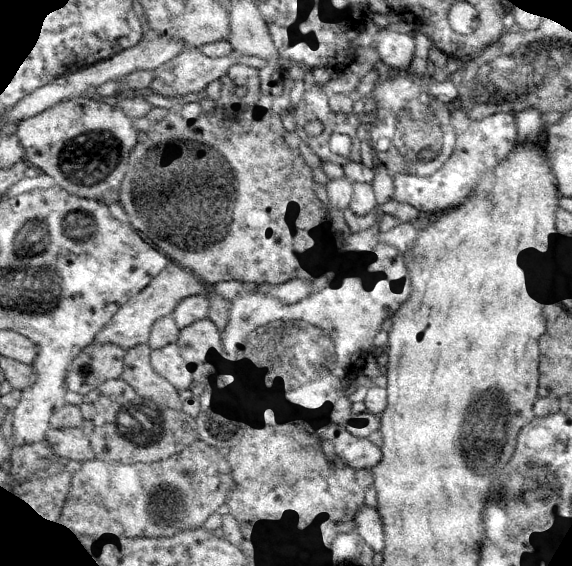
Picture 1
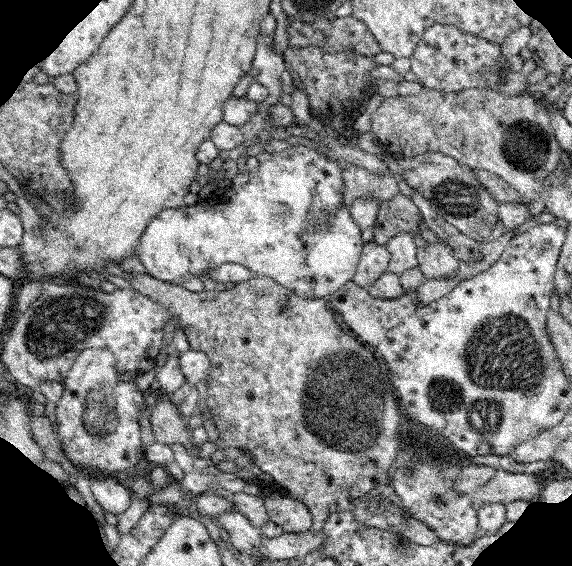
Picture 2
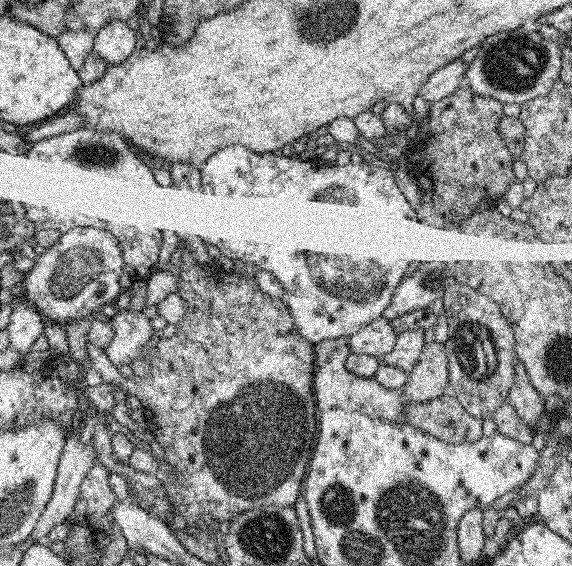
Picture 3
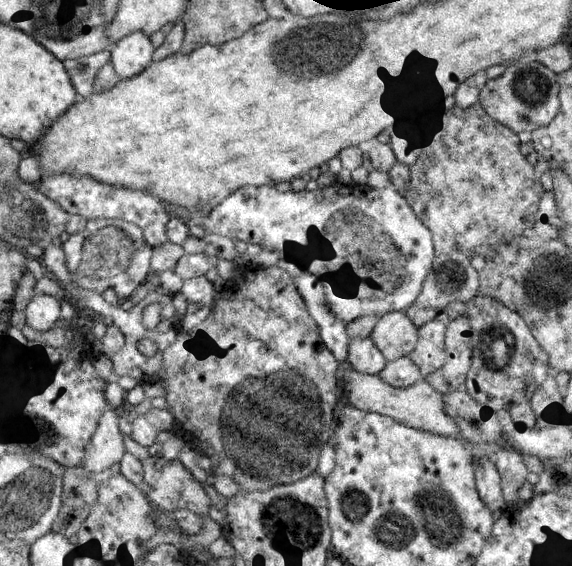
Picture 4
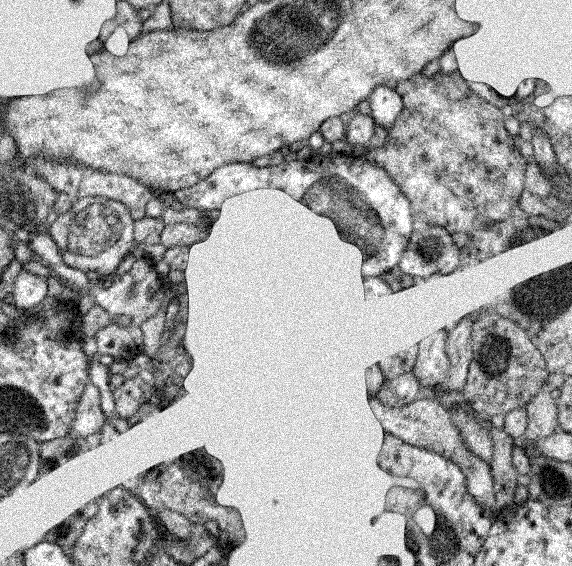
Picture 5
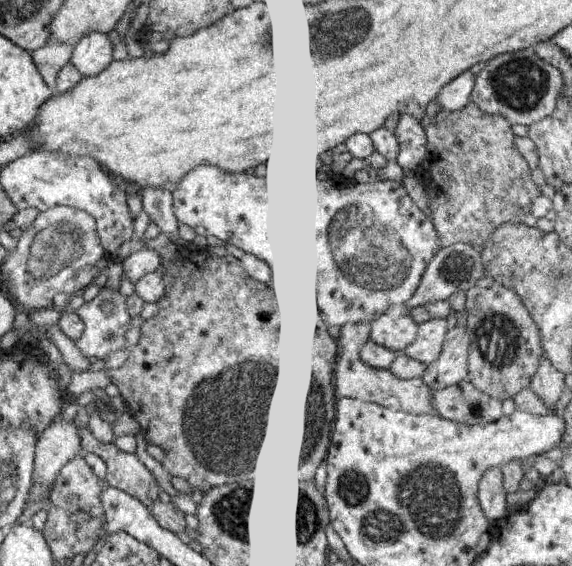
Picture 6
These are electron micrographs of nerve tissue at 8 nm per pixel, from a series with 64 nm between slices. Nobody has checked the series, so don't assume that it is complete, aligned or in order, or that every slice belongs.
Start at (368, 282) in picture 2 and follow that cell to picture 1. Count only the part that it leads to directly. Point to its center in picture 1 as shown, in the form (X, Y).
(199, 343)

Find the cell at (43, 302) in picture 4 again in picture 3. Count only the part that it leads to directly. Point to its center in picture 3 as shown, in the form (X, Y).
(27, 325)

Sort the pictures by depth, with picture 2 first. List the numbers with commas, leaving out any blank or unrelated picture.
2, 3, 6, 1, 4, 5

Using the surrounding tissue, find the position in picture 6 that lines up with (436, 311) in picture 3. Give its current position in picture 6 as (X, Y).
(456, 303)

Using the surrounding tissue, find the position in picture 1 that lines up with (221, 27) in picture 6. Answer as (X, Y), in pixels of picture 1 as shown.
(531, 371)

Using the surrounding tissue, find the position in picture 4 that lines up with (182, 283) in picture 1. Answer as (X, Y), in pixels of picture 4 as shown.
(351, 382)

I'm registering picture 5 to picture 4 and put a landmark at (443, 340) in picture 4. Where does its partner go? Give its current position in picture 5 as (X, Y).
(441, 351)

